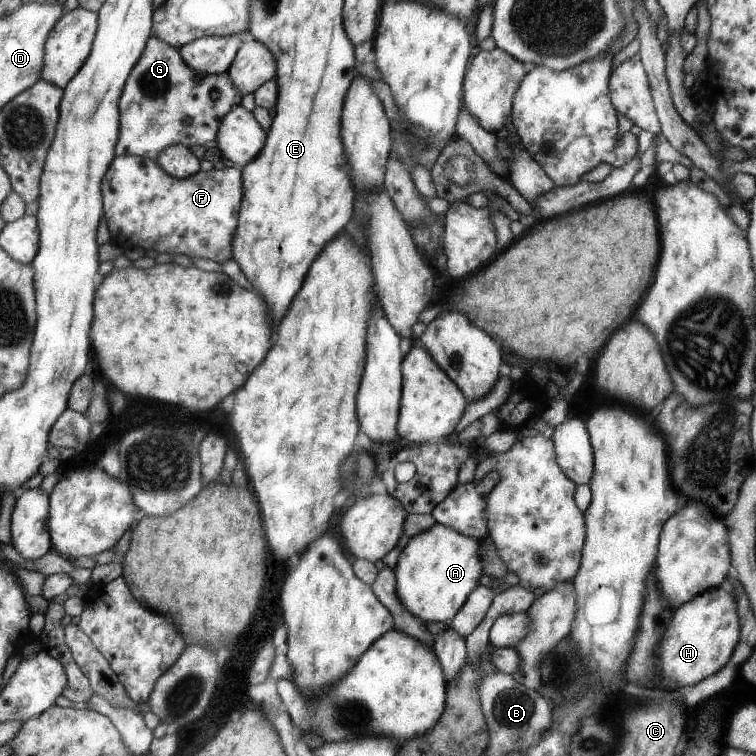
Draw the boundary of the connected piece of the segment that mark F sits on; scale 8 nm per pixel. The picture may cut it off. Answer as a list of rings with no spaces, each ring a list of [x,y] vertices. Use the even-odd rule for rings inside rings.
[[[131,154],[114,156],[100,185],[104,194],[104,220],[110,234],[109,239],[117,236],[117,246],[123,250],[141,246],[145,251],[209,258],[222,264],[232,260],[232,242],[236,236],[241,201],[244,198],[242,186],[242,170],[234,167],[212,168],[198,171],[191,177],[177,179],[169,176],[154,160]]]

